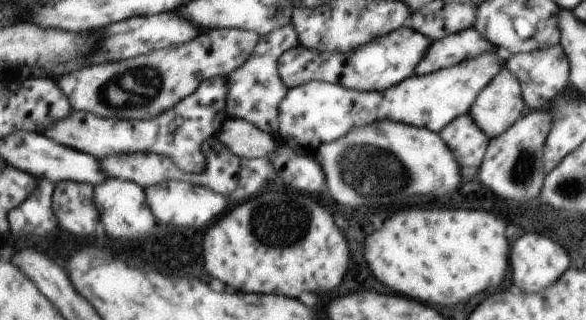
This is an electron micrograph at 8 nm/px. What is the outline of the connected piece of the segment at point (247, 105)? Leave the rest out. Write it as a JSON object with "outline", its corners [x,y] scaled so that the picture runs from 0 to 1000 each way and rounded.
{"outline":[[[497,69],[474,84],[474,97],[461,97],[457,109],[449,109],[440,122],[425,184],[420,184],[420,194],[413,197],[406,219],[386,238],[389,291],[386,291],[382,316],[382,353],[389,369],[416,372],[416,378],[430,384],[437,403],[444,403],[444,416],[471,428],[476,403],[474,322],[481,316],[490,281],[485,259],[478,253],[471,194],[483,156],[505,147],[505,141],[510,141],[510,128]]]}

